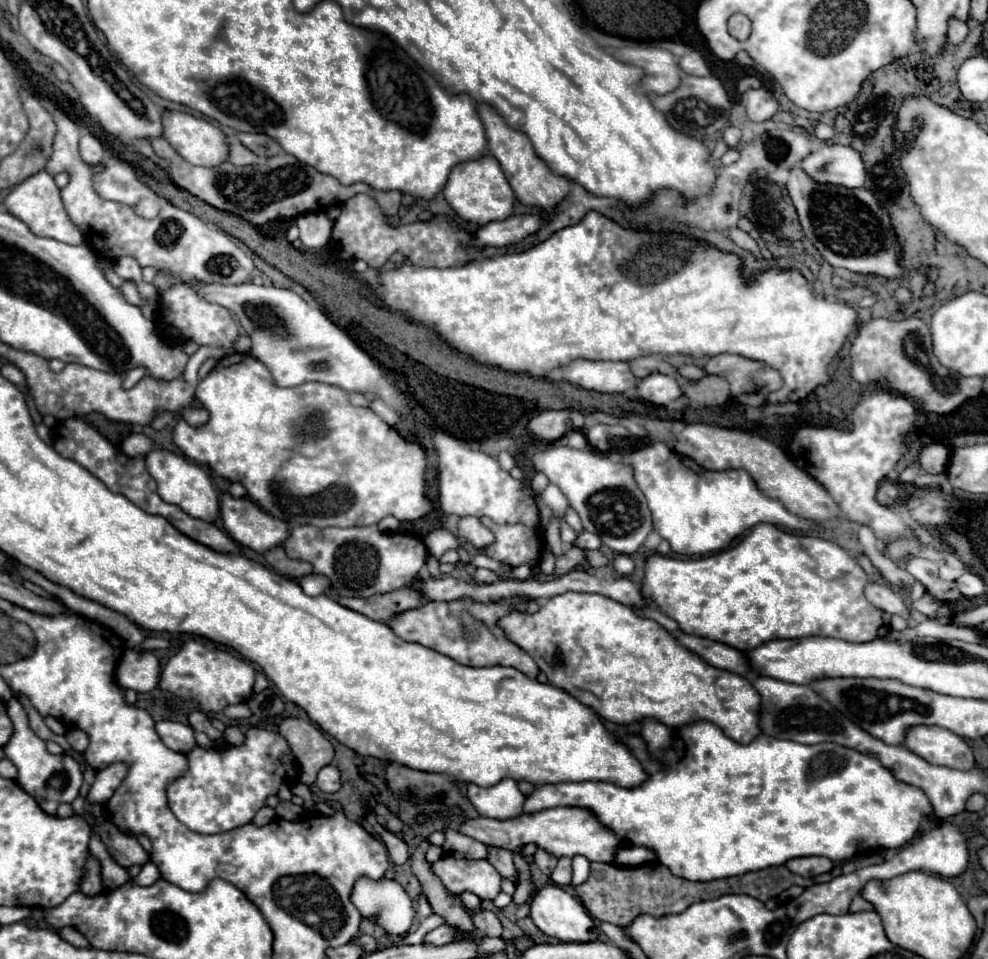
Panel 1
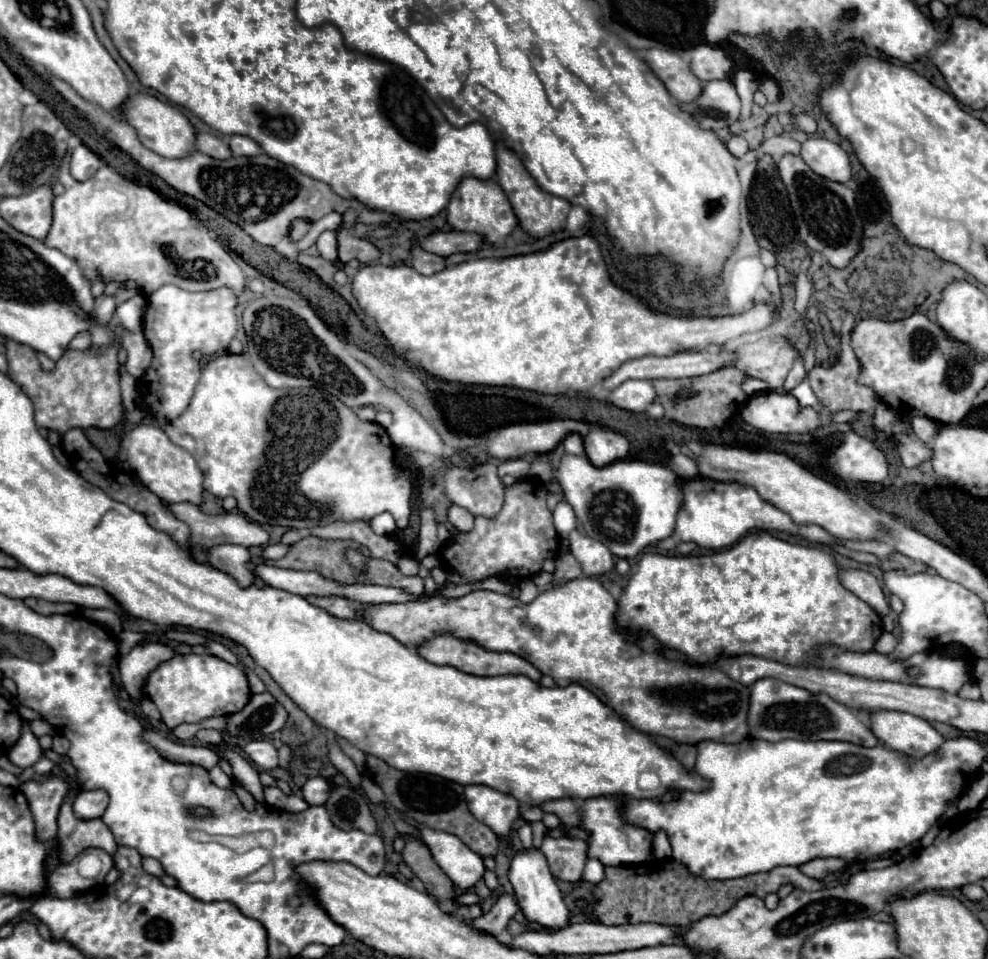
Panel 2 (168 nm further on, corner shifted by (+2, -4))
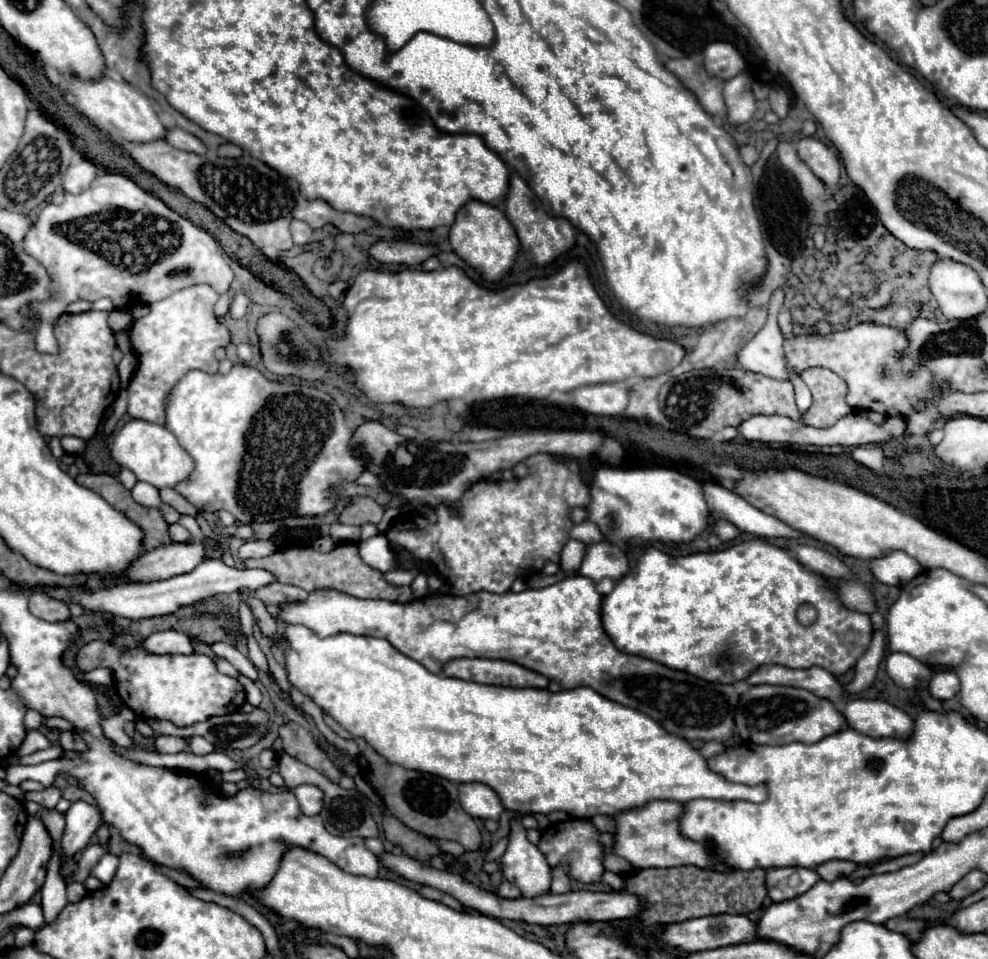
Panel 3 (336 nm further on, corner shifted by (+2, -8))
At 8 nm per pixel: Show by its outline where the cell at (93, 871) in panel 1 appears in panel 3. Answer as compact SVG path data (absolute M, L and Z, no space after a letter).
M105 853L101 857L101 861L91 869L91 875L107 885L113 879L113 875L115 875L117 865L119 865L119 859L115 855L111 855L111 853Z

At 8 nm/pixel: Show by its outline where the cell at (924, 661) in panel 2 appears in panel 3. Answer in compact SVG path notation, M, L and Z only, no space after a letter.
M937 671L929 683L929 693L939 701L955 697L957 691L959 691L959 677L955 675L955 671Z

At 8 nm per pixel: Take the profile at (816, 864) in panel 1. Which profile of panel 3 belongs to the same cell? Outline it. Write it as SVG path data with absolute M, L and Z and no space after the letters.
M827 861L819 867L815 867L817 875L823 881L835 881L841 877L849 877L855 869L857 869L857 863L853 863L853 861Z

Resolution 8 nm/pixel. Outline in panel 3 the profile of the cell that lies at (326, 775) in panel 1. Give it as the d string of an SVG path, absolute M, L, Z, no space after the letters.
M299 785L293 789L301 811L305 815L317 815L323 809L323 791L315 785Z

